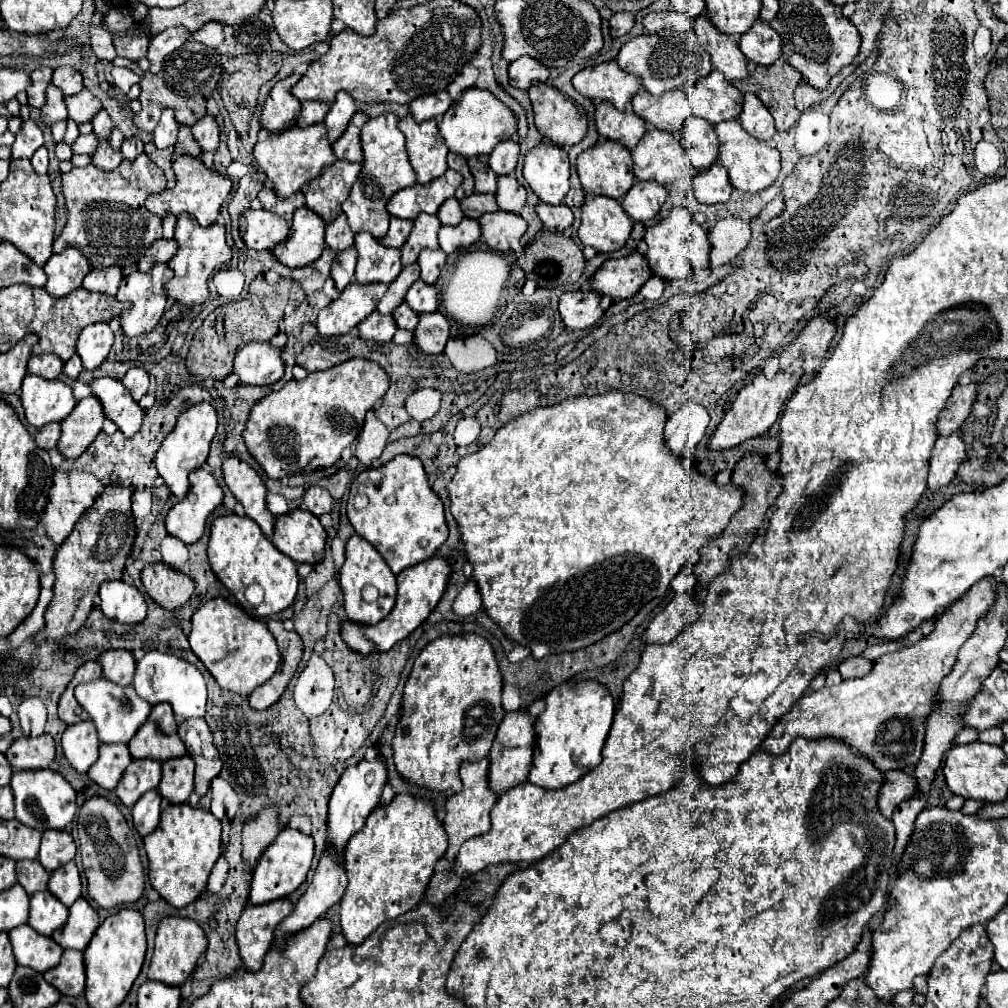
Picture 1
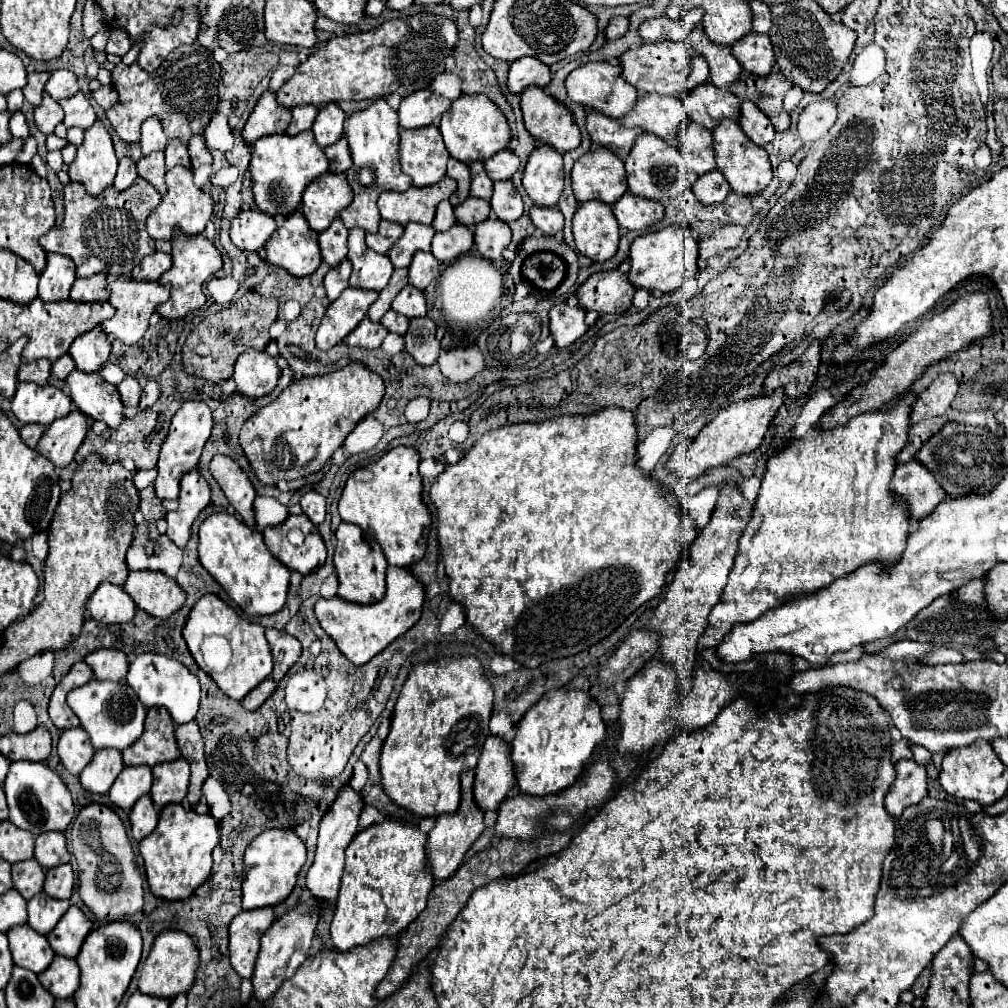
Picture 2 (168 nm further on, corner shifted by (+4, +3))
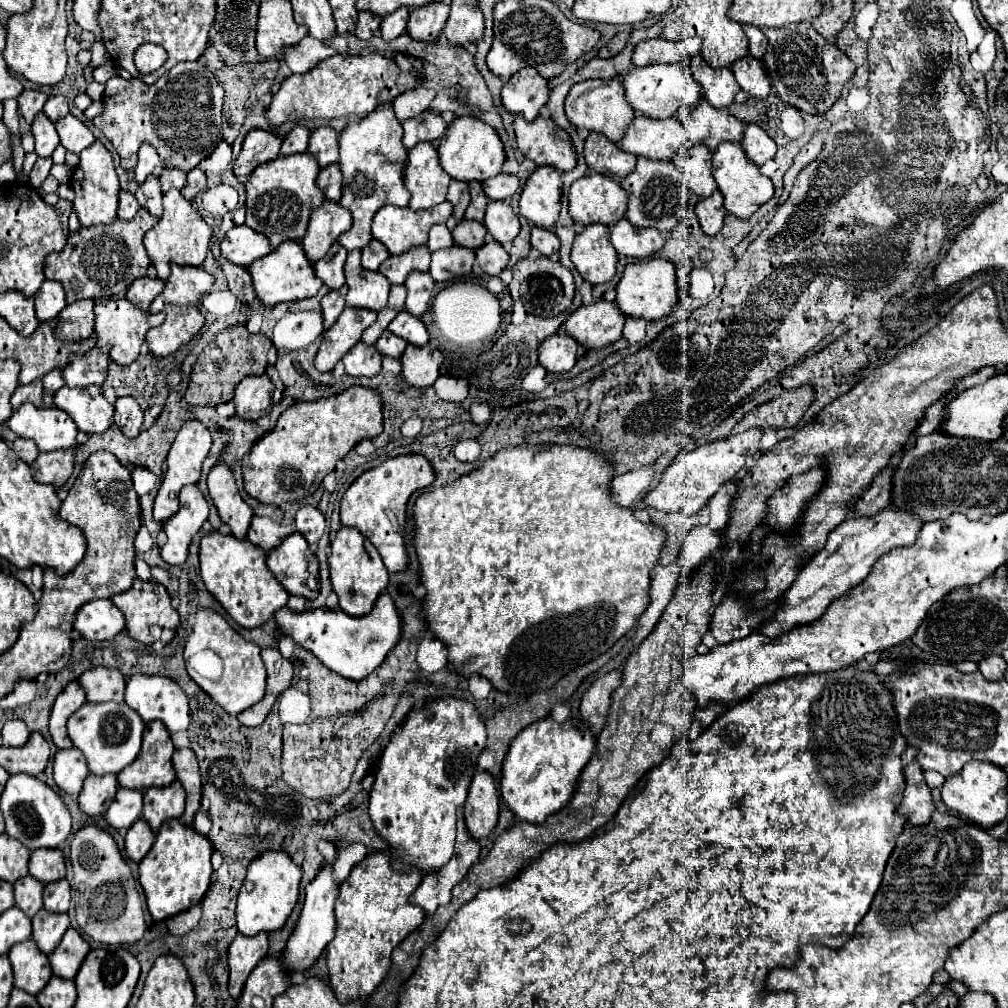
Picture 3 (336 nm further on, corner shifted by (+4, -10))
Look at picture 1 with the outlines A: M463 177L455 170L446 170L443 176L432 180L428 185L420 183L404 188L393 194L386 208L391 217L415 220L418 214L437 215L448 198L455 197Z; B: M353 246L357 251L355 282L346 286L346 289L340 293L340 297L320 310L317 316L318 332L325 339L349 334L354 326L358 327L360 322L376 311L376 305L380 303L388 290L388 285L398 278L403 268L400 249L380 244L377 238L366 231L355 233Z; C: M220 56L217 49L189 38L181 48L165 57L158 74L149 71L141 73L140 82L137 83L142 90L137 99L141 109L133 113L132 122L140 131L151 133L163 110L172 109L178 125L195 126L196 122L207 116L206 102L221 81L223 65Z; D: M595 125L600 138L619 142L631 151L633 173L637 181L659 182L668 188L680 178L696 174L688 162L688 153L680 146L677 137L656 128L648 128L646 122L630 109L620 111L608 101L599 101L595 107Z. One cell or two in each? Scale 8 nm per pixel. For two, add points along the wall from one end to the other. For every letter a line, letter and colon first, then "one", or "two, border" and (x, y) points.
A: one
B: two, border (355, 281), (361, 284), (383, 282), (387, 285)
C: one
D: two, border (648, 128), (637, 144), (630, 150)

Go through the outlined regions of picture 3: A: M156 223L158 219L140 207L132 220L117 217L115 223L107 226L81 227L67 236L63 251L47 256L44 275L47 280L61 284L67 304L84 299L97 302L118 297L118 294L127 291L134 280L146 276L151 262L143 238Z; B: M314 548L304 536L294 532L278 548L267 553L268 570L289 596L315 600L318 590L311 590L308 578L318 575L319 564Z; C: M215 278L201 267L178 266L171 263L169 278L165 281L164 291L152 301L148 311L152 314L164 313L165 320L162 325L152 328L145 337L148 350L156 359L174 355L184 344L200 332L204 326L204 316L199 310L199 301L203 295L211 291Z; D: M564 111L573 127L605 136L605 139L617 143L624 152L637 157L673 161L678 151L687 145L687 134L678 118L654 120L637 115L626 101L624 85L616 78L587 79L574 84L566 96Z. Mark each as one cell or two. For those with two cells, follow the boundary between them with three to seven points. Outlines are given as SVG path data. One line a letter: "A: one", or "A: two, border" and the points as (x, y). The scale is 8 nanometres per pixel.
A: one
B: one
C: one
D: two, border (636, 114), (625, 128), (618, 144)

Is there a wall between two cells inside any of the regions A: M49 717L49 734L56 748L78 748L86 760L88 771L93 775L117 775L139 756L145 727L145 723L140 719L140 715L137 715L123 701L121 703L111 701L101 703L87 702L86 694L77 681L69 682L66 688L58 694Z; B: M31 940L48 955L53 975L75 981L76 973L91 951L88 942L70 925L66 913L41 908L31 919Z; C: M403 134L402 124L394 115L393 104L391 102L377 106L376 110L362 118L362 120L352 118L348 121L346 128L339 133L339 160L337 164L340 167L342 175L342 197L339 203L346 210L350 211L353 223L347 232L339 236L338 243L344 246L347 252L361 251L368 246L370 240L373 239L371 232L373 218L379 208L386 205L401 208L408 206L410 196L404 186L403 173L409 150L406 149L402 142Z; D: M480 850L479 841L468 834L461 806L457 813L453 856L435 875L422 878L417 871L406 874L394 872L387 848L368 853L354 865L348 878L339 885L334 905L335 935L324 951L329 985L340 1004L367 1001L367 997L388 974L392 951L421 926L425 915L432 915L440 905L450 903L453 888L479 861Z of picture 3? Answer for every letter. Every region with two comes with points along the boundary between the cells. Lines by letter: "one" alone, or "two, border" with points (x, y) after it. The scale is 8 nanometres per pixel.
A: two, border (86, 702), (66, 722), (67, 736), (73, 746)
B: two, border (71, 927), (63, 934), (62, 939), (48, 955)
C: one
D: two, border (422, 878), (408, 897), (408, 901), (419, 906), (425, 914)

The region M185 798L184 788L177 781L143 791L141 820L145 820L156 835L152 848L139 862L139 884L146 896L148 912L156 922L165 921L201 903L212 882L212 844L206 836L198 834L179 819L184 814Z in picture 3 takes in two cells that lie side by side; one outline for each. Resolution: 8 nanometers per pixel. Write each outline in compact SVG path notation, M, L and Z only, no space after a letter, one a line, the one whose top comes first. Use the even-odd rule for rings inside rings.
M177 781L168 786L148 788L143 791L141 820L157 834L163 822L179 819L184 814L185 798L184 788Z
M180 819L162 823L148 854L139 862L139 884L146 896L149 914L156 922L165 921L199 904L210 888L213 847L206 836L198 834Z

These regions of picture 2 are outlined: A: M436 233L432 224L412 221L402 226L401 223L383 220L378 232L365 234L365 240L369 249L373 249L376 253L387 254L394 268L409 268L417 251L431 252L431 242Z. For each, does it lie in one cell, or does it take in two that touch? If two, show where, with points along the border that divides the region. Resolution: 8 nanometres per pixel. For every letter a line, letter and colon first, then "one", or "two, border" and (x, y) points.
A: two, border (404, 226), (402, 234), (391, 245), (387, 254)

